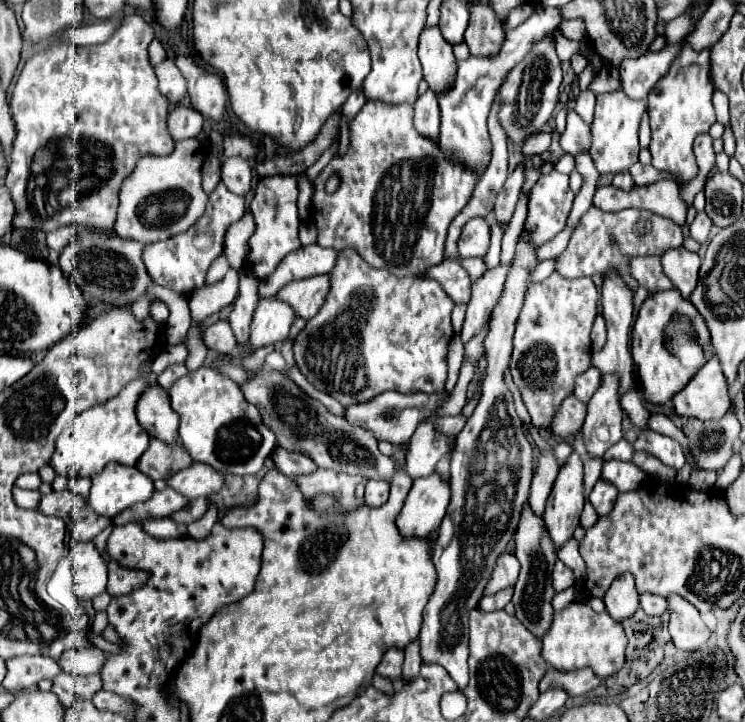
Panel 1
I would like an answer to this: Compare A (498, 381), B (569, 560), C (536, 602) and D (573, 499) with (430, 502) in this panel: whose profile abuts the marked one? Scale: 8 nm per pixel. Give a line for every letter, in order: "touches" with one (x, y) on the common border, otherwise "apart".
A: touches (447, 507)
B: apart
C: apart
D: apart

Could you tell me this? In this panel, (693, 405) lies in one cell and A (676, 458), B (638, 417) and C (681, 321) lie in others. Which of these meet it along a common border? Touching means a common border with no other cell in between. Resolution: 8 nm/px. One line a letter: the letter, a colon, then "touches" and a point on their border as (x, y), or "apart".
A: apart
B: apart
C: touches (685, 385)

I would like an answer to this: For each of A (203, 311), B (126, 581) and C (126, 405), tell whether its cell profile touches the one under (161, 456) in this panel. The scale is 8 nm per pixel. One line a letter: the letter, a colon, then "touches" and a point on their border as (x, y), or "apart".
A: apart
B: apart
C: touches (142, 452)

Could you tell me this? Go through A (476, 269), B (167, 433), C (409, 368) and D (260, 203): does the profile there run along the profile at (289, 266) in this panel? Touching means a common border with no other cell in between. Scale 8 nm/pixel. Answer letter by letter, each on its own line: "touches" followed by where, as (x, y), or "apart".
A: apart
B: apart
C: touches (334, 264)
D: touches (279, 263)

